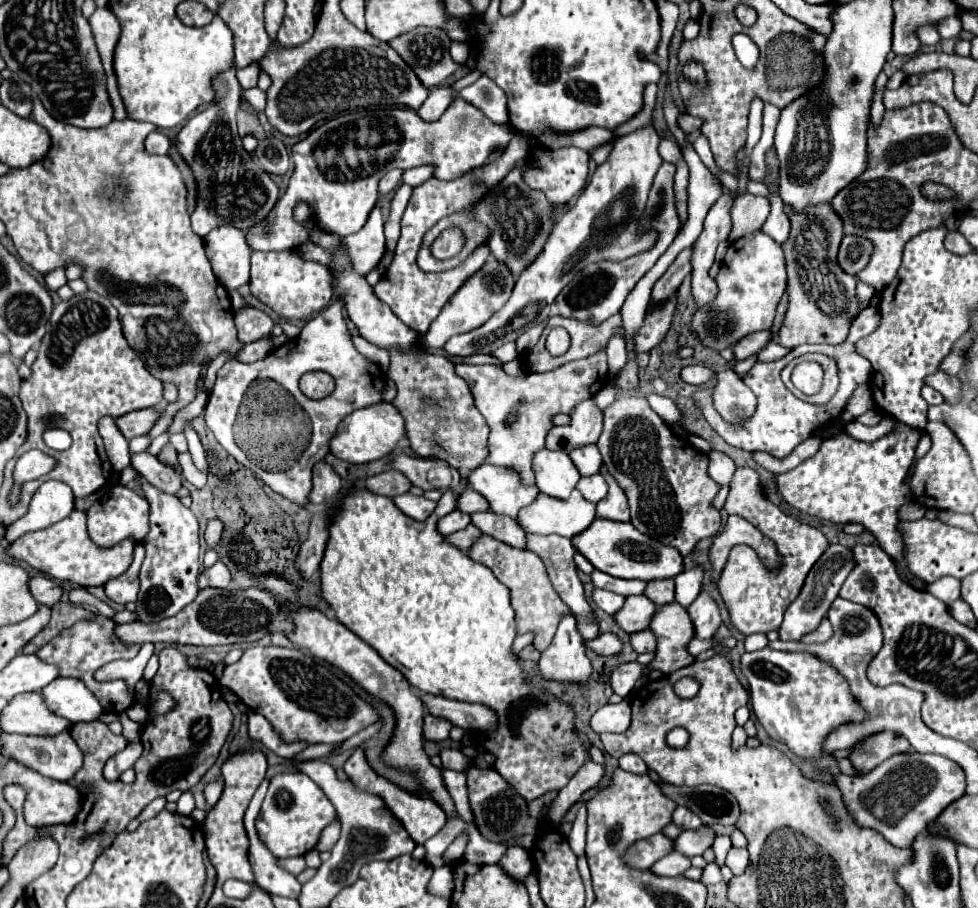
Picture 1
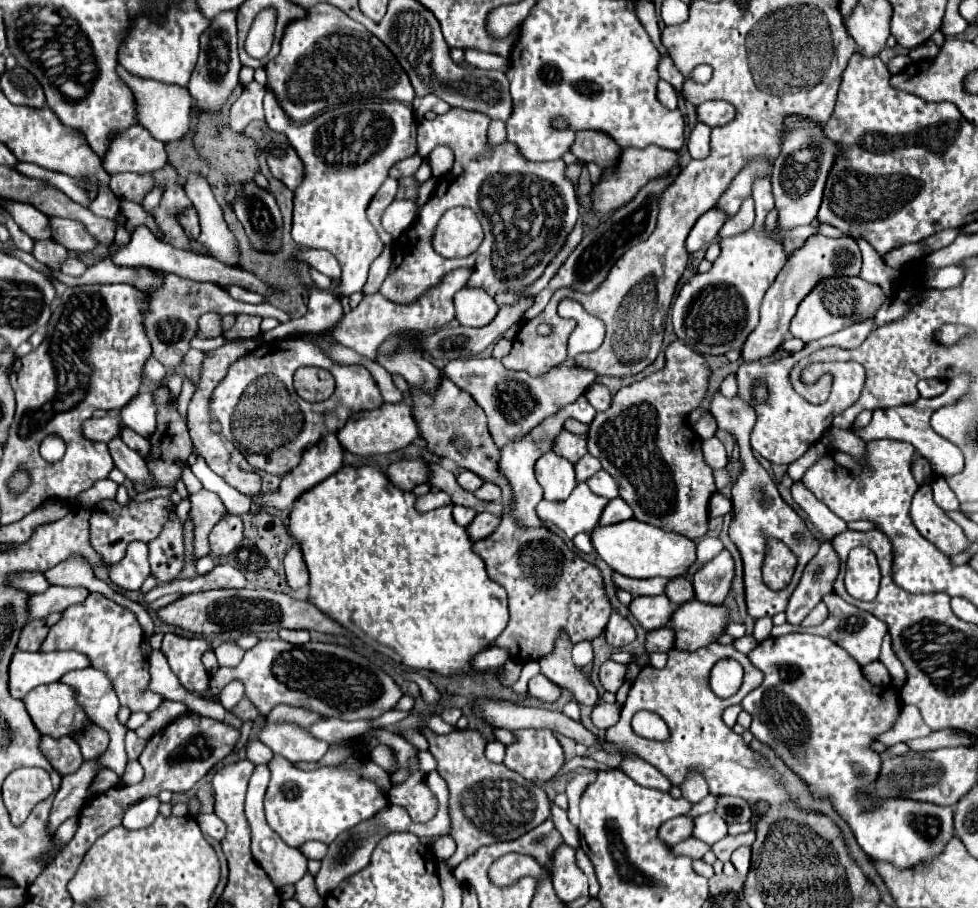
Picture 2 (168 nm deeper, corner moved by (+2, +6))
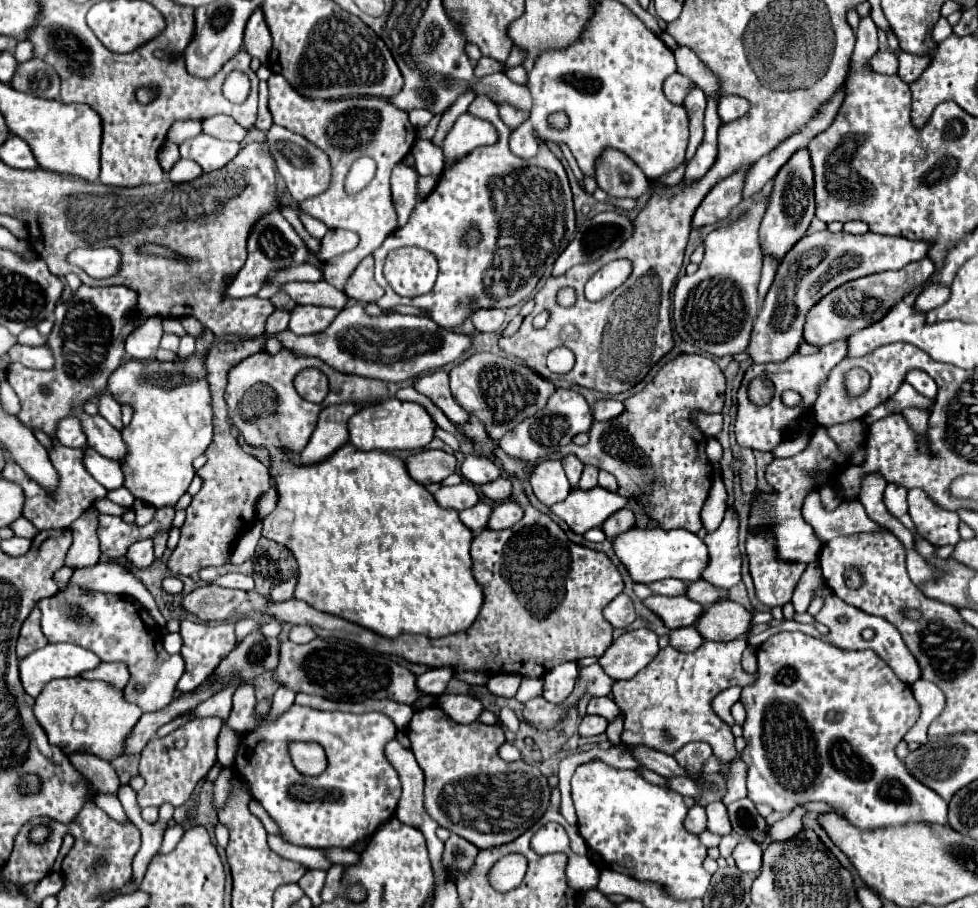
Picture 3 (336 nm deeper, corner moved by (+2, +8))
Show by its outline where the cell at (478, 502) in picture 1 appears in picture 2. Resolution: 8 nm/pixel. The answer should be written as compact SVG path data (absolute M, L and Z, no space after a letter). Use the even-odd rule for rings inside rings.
M483 483L473 495L481 501L501 501L501 489L495 483Z

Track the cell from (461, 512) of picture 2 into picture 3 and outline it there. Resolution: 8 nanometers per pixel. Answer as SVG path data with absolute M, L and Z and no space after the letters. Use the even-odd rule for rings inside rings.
M477 503L473 509L465 509L459 513L461 521L471 529L471 531L481 531L485 529L485 525L489 523L489 517L491 517L491 511L493 507L489 503Z

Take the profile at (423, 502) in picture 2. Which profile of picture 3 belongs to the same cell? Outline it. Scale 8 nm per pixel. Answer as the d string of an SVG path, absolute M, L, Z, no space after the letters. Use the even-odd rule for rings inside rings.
M463 481L455 487L441 487L433 497L441 507L453 507L457 511L469 509L481 501L477 487L469 481Z

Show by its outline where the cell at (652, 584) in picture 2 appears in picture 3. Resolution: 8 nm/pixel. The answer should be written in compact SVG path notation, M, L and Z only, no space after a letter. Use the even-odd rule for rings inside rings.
M665 579L665 581L657 581L653 585L649 585L653 589L653 593L659 593L659 595L683 595L687 585L679 579Z

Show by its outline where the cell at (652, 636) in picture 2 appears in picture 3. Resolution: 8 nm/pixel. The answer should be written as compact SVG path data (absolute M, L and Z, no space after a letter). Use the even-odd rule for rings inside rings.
M685 627L685 629L675 629L671 631L671 645L683 653L691 653L701 647L705 639L695 627Z

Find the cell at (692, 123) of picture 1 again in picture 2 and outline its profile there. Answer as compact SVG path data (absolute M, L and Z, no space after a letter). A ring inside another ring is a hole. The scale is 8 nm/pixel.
M705 101L697 105L697 119L709 127L725 125L735 117L735 109L725 101Z

